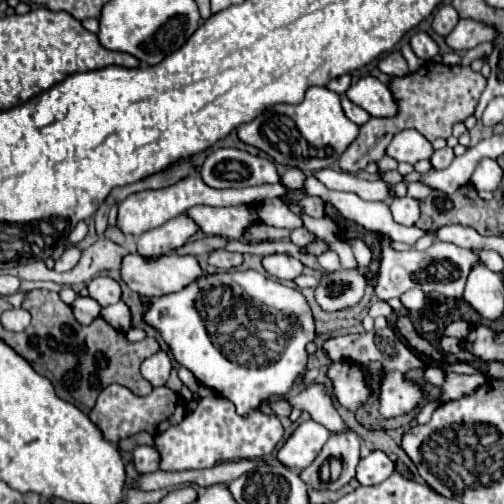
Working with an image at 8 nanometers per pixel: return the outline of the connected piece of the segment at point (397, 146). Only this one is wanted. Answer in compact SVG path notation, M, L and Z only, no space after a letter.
M404 129L402 133L398 133L392 143L386 149L386 155L396 159L398 163L416 163L420 159L430 159L432 155L432 145L428 143L428 139L420 133L416 133L414 129Z

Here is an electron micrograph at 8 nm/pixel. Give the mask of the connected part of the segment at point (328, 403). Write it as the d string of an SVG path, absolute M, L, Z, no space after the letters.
M310 383L296 397L288 397L288 401L296 409L306 409L312 415L312 419L322 423L330 433L344 429L344 423L334 407L334 397L322 383Z

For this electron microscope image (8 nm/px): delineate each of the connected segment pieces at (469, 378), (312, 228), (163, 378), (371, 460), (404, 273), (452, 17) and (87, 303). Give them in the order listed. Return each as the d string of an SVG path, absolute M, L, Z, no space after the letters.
M448 369L444 371L444 375L446 377L444 377L444 383L440 387L442 401L452 401L452 399L458 399L462 395L468 395L486 381L484 375L458 375L458 373L452 373Z
M290 203L288 207L290 207L290 211L292 211L292 213L296 213L296 215L298 215L298 217L304 221L304 227L306 227L306 229L308 229L312 235L316 235L316 237L320 237L320 239L324 239L324 241L332 241L332 239L334 239L336 225L330 221L330 217L314 219L314 217L306 215L306 213L302 211L302 207L300 207L300 205Z
M158 351L158 353L154 353L150 359L146 359L142 363L140 371L142 371L142 377L146 381L150 381L152 387L162 387L168 381L170 369L172 369L172 365L170 365L168 353L166 351Z
M372 451L368 457L360 459L356 469L356 479L362 485L378 485L392 473L394 473L394 463L388 459L388 455L382 451Z
M434 241L426 251L394 251L382 249L380 275L376 279L374 297L380 301L388 301L392 297L400 297L408 289L422 289L426 293L442 293L446 297L462 297L466 277L472 265L478 261L478 255L470 249L462 249L454 243Z
M442 5L442 7L438 9L434 21L432 21L432 29L434 29L438 35L444 35L444 37L446 37L446 35L456 27L458 19L460 19L460 15L458 15L458 11L456 11L452 5Z
M76 297L72 311L80 325L90 325L96 317L100 317L100 305L96 305L96 301L92 301L90 297Z

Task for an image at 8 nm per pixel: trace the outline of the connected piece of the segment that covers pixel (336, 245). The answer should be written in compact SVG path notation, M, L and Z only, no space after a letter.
M332 241L332 243L328 243L328 249L334 251L334 253L338 253L340 263L342 263L344 269L356 267L356 261L354 261L354 255L352 255L352 249L350 249L348 243L344 243L344 241Z

